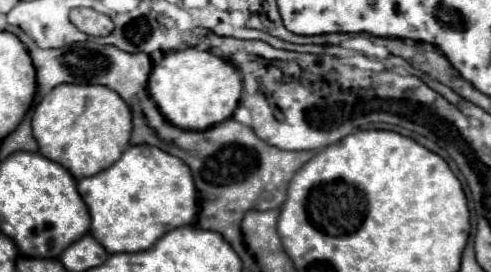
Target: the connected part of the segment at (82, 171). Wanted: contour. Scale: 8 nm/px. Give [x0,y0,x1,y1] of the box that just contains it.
[32,84,132,180]

